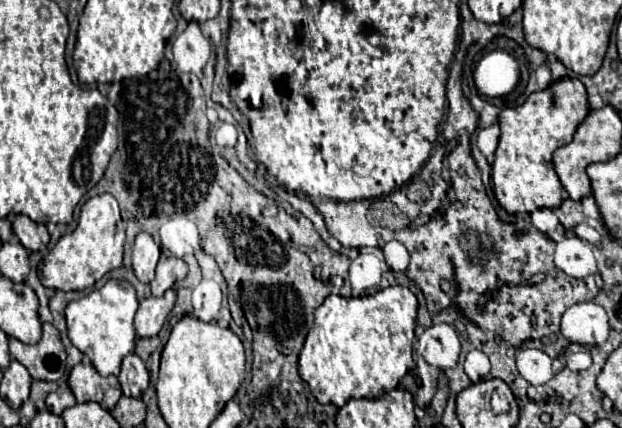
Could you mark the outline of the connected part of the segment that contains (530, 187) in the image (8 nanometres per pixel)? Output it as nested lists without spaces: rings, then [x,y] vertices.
[[[561,78],[549,84],[541,92],[533,92],[519,108],[505,108],[499,114],[499,146],[491,170],[493,190],[497,202],[509,214],[529,214],[537,208],[559,208],[561,204],[561,182],[553,170],[553,152],[567,144],[577,126],[589,112],[587,90],[579,78]]]

